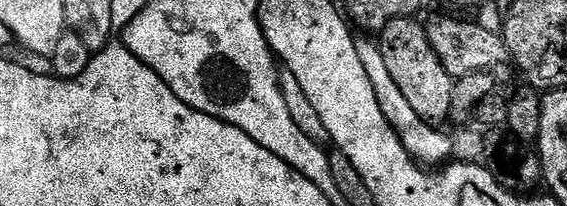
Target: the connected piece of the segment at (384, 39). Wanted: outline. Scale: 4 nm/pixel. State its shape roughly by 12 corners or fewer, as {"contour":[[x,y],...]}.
{"contour":[[392,19],[380,44],[416,115],[449,122],[455,78],[423,22]]}

